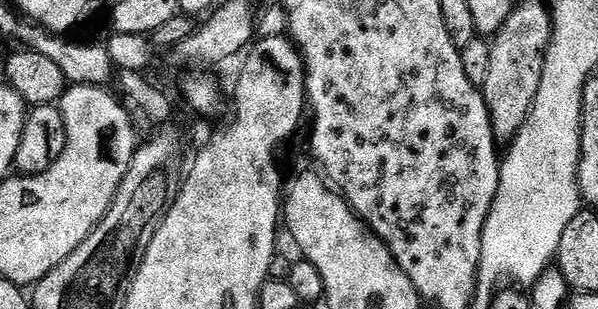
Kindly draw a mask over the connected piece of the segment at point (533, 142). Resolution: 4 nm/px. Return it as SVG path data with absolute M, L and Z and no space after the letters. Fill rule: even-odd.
M542 79L538 83L538 99L519 133L512 138L506 156L500 166L500 186L486 221L482 237L482 259L484 267L484 289L495 290L507 281L517 281L531 287L553 264L558 243L562 243L562 231L574 215L582 212L582 198L578 183L580 166L580 116L582 95L580 85L566 85L564 79Z

